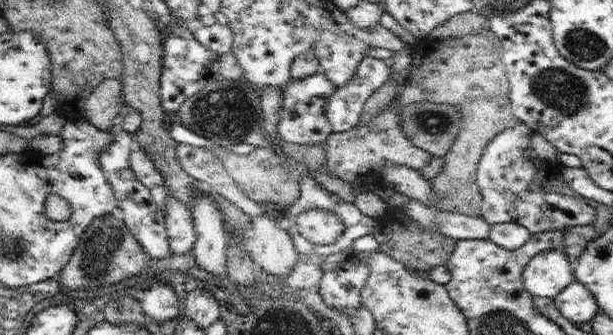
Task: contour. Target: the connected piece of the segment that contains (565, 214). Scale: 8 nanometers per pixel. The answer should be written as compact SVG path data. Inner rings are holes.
M517 123L497 133L484 148L475 173L476 183L482 194L479 215L490 225L517 223L532 234L593 222L596 210L577 197L529 189L535 168L541 162L531 147L532 135L533 131L526 124Z

